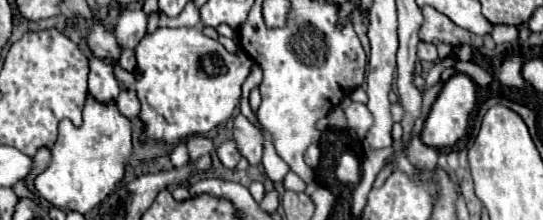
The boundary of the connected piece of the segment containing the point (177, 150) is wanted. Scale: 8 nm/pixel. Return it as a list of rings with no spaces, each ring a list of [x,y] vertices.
[[[185,143],[175,145],[173,151],[171,151],[171,155],[169,155],[169,159],[171,159],[171,163],[173,163],[175,167],[185,165],[185,163],[187,163],[187,147],[185,147]]]

